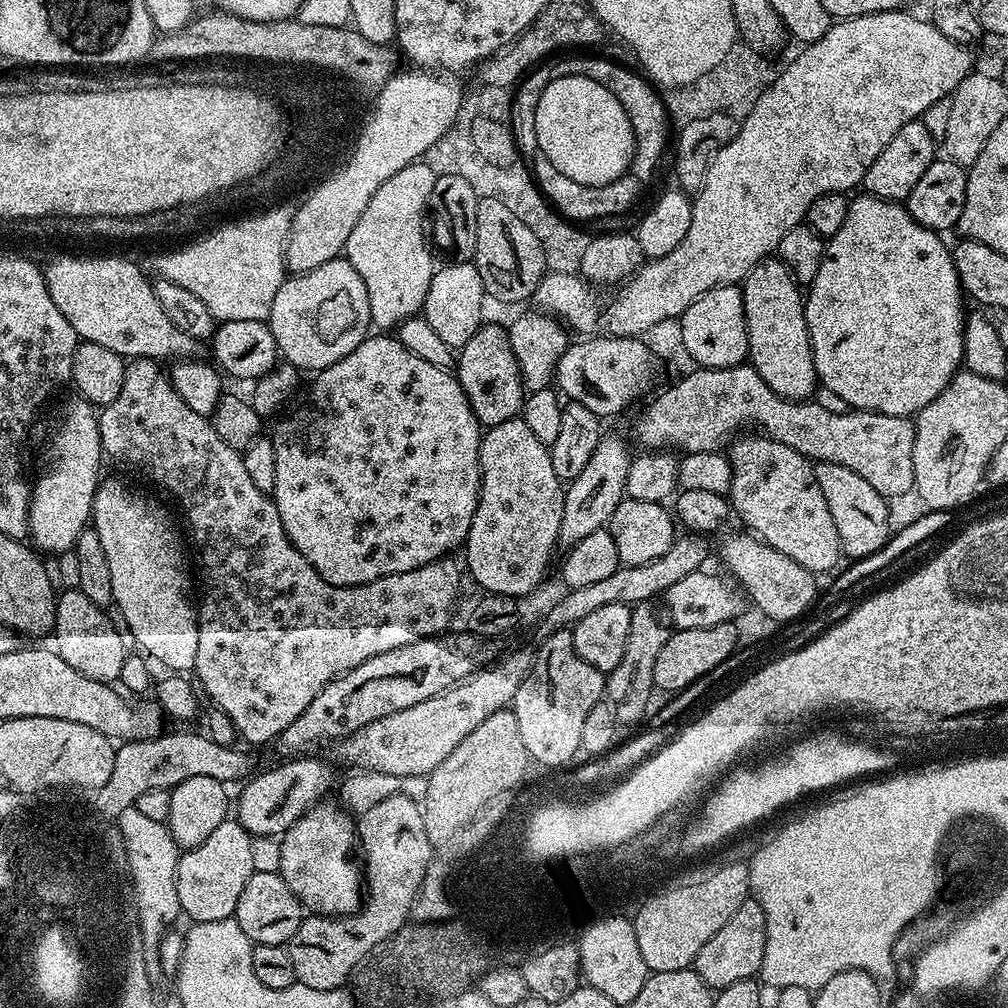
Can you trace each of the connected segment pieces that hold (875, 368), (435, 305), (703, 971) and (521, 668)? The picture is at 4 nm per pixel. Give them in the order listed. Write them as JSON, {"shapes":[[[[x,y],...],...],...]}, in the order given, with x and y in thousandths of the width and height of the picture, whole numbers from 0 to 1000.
{"shapes":[[[[853,192],[850,198],[846,197],[842,201],[839,220],[835,220],[831,232],[820,235],[815,264],[812,264],[812,272],[800,286],[798,311],[806,340],[810,376],[814,382],[822,384],[836,395],[842,406],[884,413],[908,414],[910,409],[914,409],[923,399],[927,399],[927,395],[931,395],[931,391],[938,387],[945,373],[953,368],[956,359],[956,318],[958,316],[956,298],[958,299],[958,294],[952,285],[950,272],[946,268],[941,243],[937,243],[937,238],[938,235],[934,231],[907,220],[907,216],[896,201],[860,192]]],[[[444,260],[439,264],[441,266],[434,265],[429,271],[427,288],[423,288],[423,300],[419,312],[423,319],[431,323],[438,339],[442,339],[450,347],[455,347],[459,341],[466,339],[466,335],[470,335],[470,331],[481,316],[482,291],[478,272],[474,272],[471,261]]],[[[741,893],[724,915],[692,942],[688,962],[696,970],[696,974],[707,982],[713,982],[725,978],[728,974],[747,971],[753,965],[756,958],[756,946],[760,942],[760,911],[754,902],[751,893]]],[[[527,642],[510,645],[491,659],[476,664],[458,678],[444,683],[438,689],[432,689],[412,700],[405,700],[364,717],[359,724],[352,726],[351,762],[395,771],[423,772],[475,717],[507,699],[514,683],[528,663],[529,650]]]]}

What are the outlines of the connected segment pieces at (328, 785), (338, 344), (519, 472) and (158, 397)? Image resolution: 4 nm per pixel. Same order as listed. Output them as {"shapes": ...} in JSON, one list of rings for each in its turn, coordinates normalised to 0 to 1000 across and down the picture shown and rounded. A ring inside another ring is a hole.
{"shapes":[[[[308,752],[283,753],[278,756],[282,758],[268,762],[256,770],[251,769],[242,778],[247,777],[239,784],[235,794],[233,791],[232,810],[251,831],[278,831],[303,806],[324,791],[321,789],[329,782],[329,762],[321,754],[306,753]]],[[[343,256],[319,260],[319,264],[307,270],[287,273],[280,280],[280,284],[276,284],[276,292],[272,292],[272,300],[268,304],[264,320],[272,331],[272,339],[279,354],[285,360],[302,371],[317,369],[331,363],[331,359],[343,355],[343,351],[347,351],[347,347],[354,345],[366,332],[369,316],[363,280],[359,280],[359,272],[355,272],[355,268],[351,268],[351,264]]],[[[519,415],[511,417],[503,417],[494,423],[483,426],[476,435],[476,493],[474,494],[474,506],[470,506],[470,518],[466,518],[466,526],[462,537],[462,545],[464,544],[464,563],[462,560],[462,567],[472,574],[472,579],[481,588],[489,591],[506,591],[509,593],[517,593],[516,591],[524,591],[536,578],[540,575],[540,570],[544,567],[544,559],[548,556],[548,547],[554,544],[554,526],[558,522],[558,502],[560,501],[561,481],[554,474],[554,470],[550,470],[550,458],[545,441],[534,438],[534,435],[530,435],[530,430],[526,427],[526,423],[522,423]]],[[[138,355],[132,356],[130,360],[123,366],[123,374],[121,375],[121,387],[117,387],[117,395],[113,395],[113,399],[102,402],[98,406],[97,412],[99,415],[99,442],[104,453],[107,452],[111,456],[116,456],[117,459],[127,459],[129,463],[136,464],[139,468],[144,468],[153,479],[159,484],[164,484],[173,495],[179,499],[179,504],[183,507],[183,512],[187,515],[187,524],[190,527],[190,536],[194,539],[194,548],[198,551],[198,579],[202,582],[202,588],[199,589],[198,595],[196,591],[196,614],[194,620],[196,621],[196,653],[194,654],[194,662],[192,664],[192,671],[195,675],[198,674],[198,679],[202,682],[202,687],[215,698],[216,701],[222,705],[222,710],[227,714],[228,717],[234,721],[234,726],[242,734],[247,734],[250,738],[262,738],[265,736],[273,735],[274,731],[277,730],[280,724],[284,724],[284,720],[288,720],[288,716],[292,716],[292,712],[296,712],[296,708],[300,708],[300,704],[304,704],[304,700],[308,700],[308,696],[312,696],[312,692],[315,692],[317,686],[325,680],[328,675],[333,675],[339,669],[343,669],[347,665],[351,665],[351,661],[359,661],[359,657],[363,657],[367,653],[371,653],[375,649],[383,649],[385,645],[395,645],[395,641],[407,641],[407,637],[415,637],[416,635],[422,635],[428,631],[438,631],[441,630],[449,622],[448,619],[448,606],[452,603],[452,594],[456,591],[456,567],[458,571],[458,563],[448,557],[448,554],[441,554],[439,556],[432,556],[427,558],[423,562],[415,562],[415,565],[407,565],[406,567],[400,567],[399,569],[387,569],[386,571],[380,571],[375,573],[371,577],[366,579],[354,579],[352,583],[340,583],[339,581],[331,581],[327,577],[323,577],[323,573],[319,573],[319,569],[315,569],[315,565],[312,565],[312,562],[308,562],[308,558],[304,558],[304,554],[300,554],[300,550],[295,544],[288,538],[288,534],[284,530],[284,526],[280,520],[280,514],[276,510],[276,502],[274,501],[273,495],[267,489],[256,486],[256,482],[252,482],[252,477],[248,474],[247,468],[244,467],[242,461],[242,454],[239,449],[232,447],[228,442],[224,442],[224,438],[220,438],[220,435],[216,435],[216,427],[212,427],[209,416],[200,411],[192,411],[192,407],[188,407],[188,403],[185,403],[185,399],[181,399],[181,395],[177,395],[177,387],[173,387],[168,370],[163,369],[158,360],[154,357],[140,357]]]]}

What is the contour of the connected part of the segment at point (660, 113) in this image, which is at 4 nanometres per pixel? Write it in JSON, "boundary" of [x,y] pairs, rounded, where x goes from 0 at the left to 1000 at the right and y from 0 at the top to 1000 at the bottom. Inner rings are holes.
{"boundary":[[[567,56],[564,60],[554,61],[546,69],[546,75],[547,77],[563,75],[589,77],[589,81],[597,81],[597,85],[601,85],[601,89],[605,89],[605,93],[609,93],[609,97],[617,101],[617,109],[621,109],[621,117],[625,117],[625,125],[629,129],[629,153],[625,171],[636,181],[643,181],[643,178],[654,169],[655,162],[659,159],[659,150],[664,150],[665,118],[655,92],[634,70],[631,71],[626,71],[625,68],[618,67],[607,60],[598,60],[595,56]]]}

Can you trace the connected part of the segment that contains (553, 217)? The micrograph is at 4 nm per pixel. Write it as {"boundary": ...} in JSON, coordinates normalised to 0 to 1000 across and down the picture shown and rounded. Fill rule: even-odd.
{"boundary":[[[466,125],[453,126],[449,130],[443,131],[438,137],[435,137],[435,141],[431,141],[431,145],[427,145],[423,161],[427,165],[427,169],[431,169],[434,175],[457,175],[462,177],[462,181],[466,181],[466,185],[470,185],[473,195],[494,196],[494,200],[498,200],[498,204],[503,204],[517,220],[522,220],[522,224],[526,224],[526,228],[530,228],[530,232],[538,244],[541,265],[545,269],[550,271],[572,271],[574,269],[577,255],[581,252],[581,244],[585,244],[587,234],[573,227],[576,225],[561,218],[559,213],[548,208],[547,204],[540,199],[541,191],[533,186],[529,172],[523,162],[504,163],[499,161],[487,163],[477,159],[471,143],[469,129]]]}

